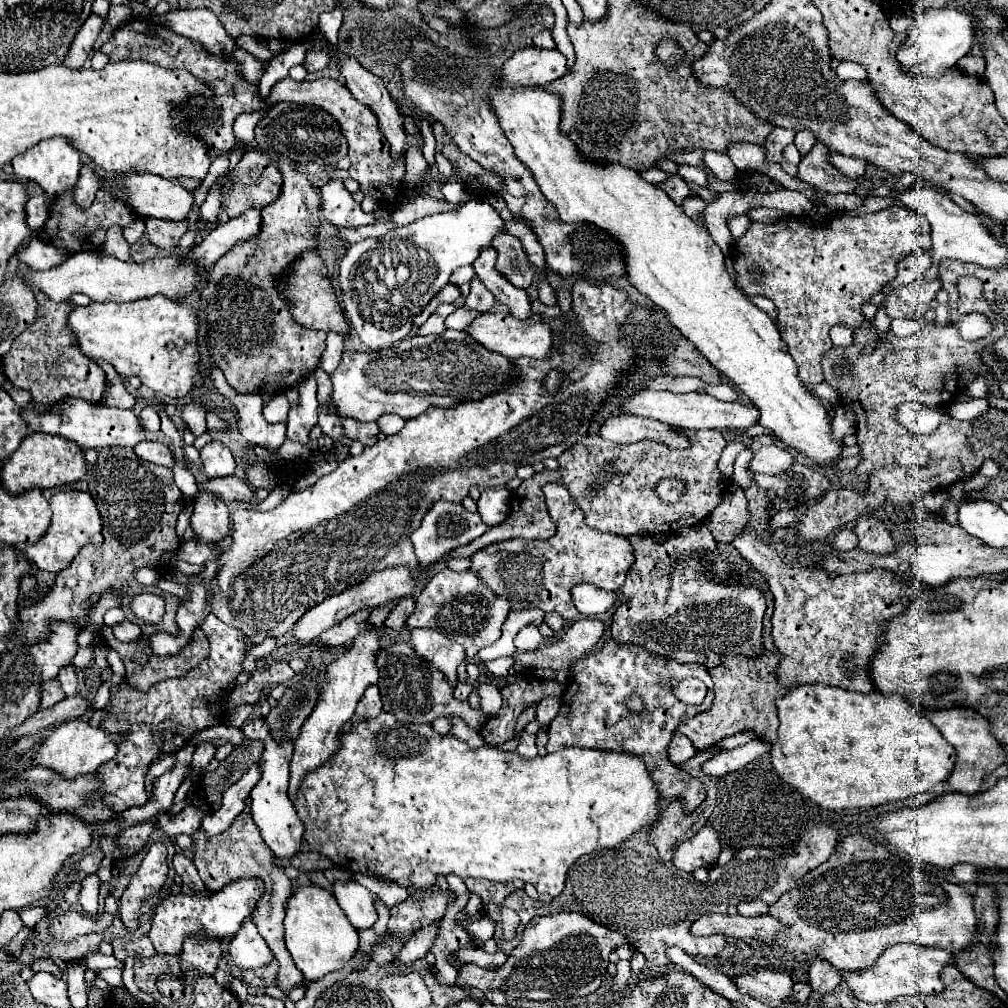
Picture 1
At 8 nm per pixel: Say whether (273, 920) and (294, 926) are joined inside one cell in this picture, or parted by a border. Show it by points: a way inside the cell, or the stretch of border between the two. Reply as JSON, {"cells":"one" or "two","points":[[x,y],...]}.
{"cells":"two","points":[[294,890],[285,905],[284,941],[287,950],[293,957],[294,963],[302,972],[307,983]]}

